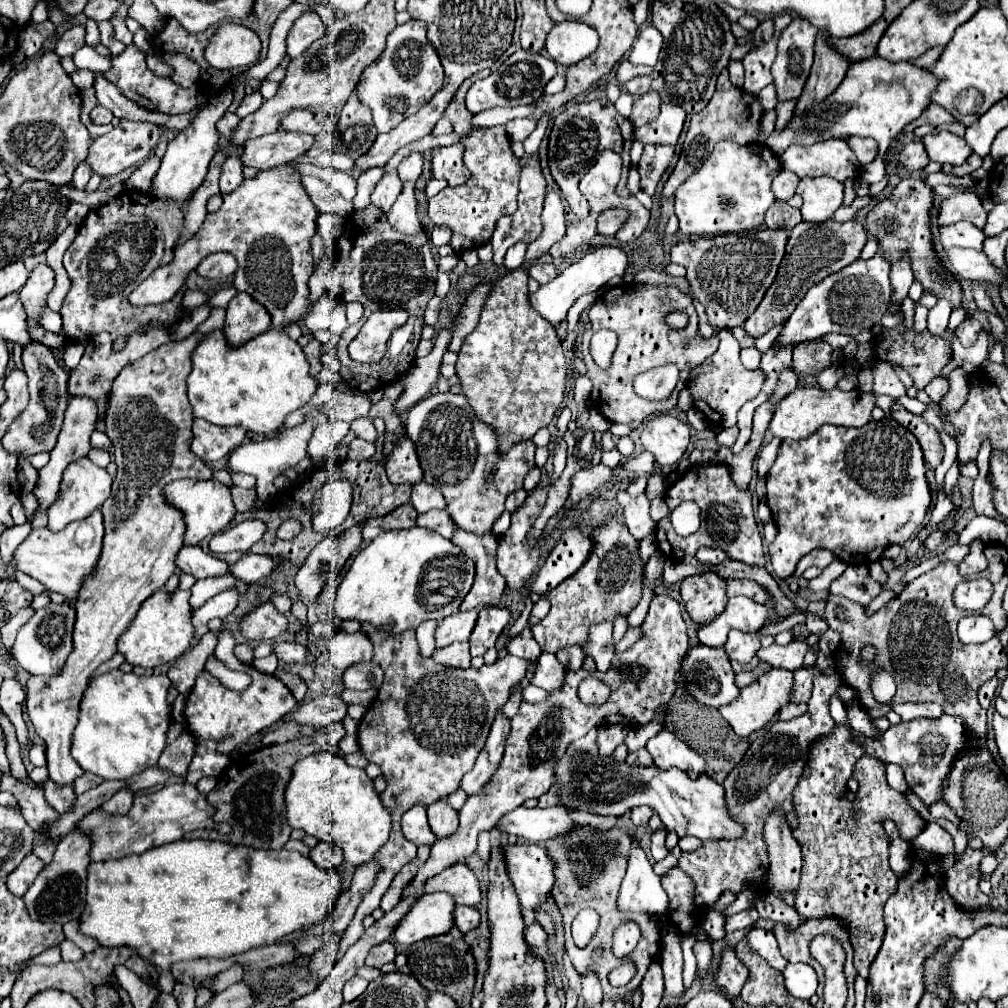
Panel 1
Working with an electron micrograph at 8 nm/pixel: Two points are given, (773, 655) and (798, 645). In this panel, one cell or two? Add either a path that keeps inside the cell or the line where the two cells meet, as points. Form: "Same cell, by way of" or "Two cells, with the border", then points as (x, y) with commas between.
Same cell, by way of (785, 651)

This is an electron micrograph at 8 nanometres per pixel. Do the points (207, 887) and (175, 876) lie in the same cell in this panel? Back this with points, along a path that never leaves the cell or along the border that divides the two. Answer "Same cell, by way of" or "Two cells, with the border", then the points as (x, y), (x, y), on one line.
Same cell, by way of (203, 891)

